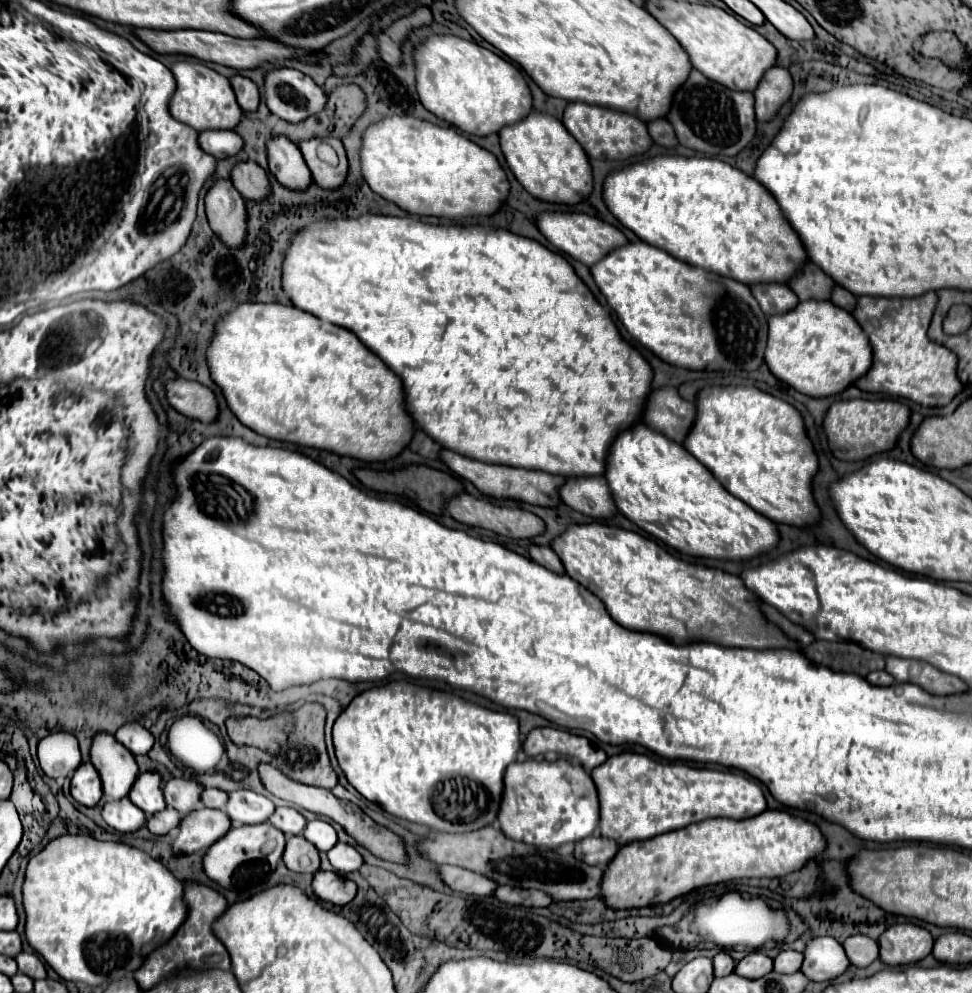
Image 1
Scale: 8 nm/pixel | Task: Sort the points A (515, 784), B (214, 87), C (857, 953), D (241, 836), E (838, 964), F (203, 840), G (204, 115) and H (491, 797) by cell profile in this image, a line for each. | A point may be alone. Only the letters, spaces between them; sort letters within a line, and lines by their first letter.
A
B G
C
D
E
F
H

